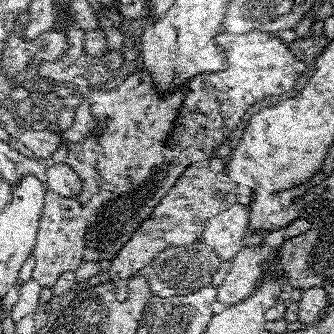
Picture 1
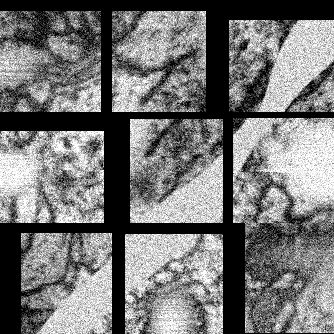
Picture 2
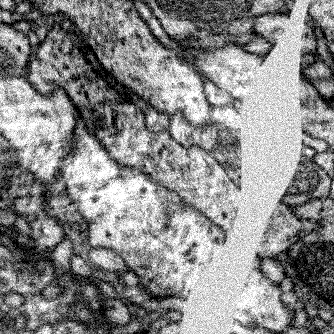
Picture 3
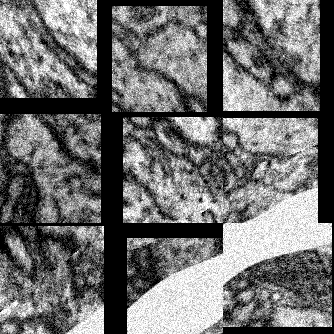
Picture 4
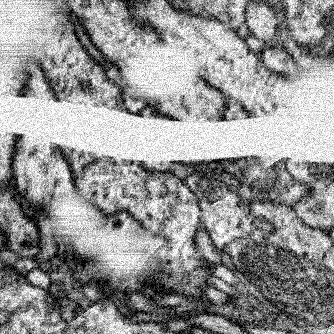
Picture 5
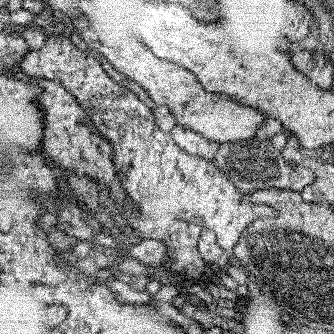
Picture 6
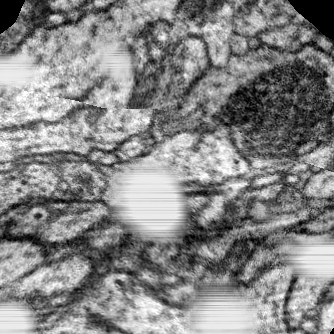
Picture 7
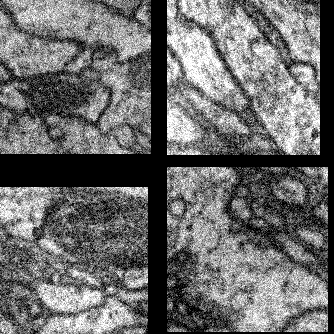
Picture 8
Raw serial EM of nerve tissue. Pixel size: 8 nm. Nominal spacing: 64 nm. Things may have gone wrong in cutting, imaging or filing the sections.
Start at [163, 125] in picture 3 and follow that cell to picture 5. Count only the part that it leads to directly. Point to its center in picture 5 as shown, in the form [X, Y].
[135, 100]

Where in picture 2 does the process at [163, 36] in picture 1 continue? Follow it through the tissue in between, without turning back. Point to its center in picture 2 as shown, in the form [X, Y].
[166, 31]

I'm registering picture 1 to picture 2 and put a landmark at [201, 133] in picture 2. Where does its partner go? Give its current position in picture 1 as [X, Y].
[195, 139]

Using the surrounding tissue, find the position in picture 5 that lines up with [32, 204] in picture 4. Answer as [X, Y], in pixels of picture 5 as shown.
[62, 253]

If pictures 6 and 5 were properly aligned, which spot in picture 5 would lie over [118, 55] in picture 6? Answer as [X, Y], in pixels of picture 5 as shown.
[97, 23]

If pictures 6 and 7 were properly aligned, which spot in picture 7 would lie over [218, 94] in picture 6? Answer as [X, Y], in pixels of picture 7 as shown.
[83, 93]

